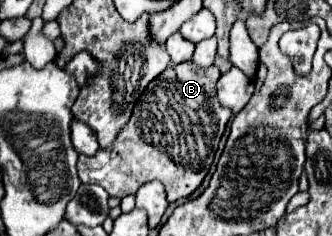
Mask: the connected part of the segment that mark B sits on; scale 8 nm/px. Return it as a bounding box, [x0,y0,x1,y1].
[78,62,232,202]

